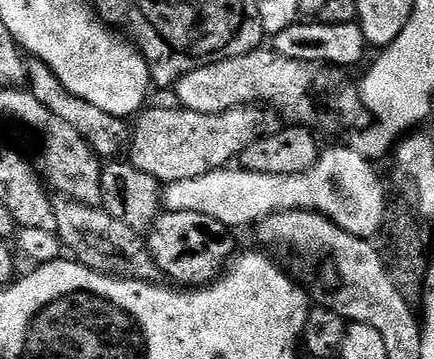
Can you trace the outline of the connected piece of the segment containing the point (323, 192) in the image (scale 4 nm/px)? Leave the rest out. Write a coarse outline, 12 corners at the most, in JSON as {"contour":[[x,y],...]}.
{"contour":[[323,148],[308,171],[227,167],[163,188],[168,213],[231,231],[324,215],[374,239],[388,208],[375,162]]}

